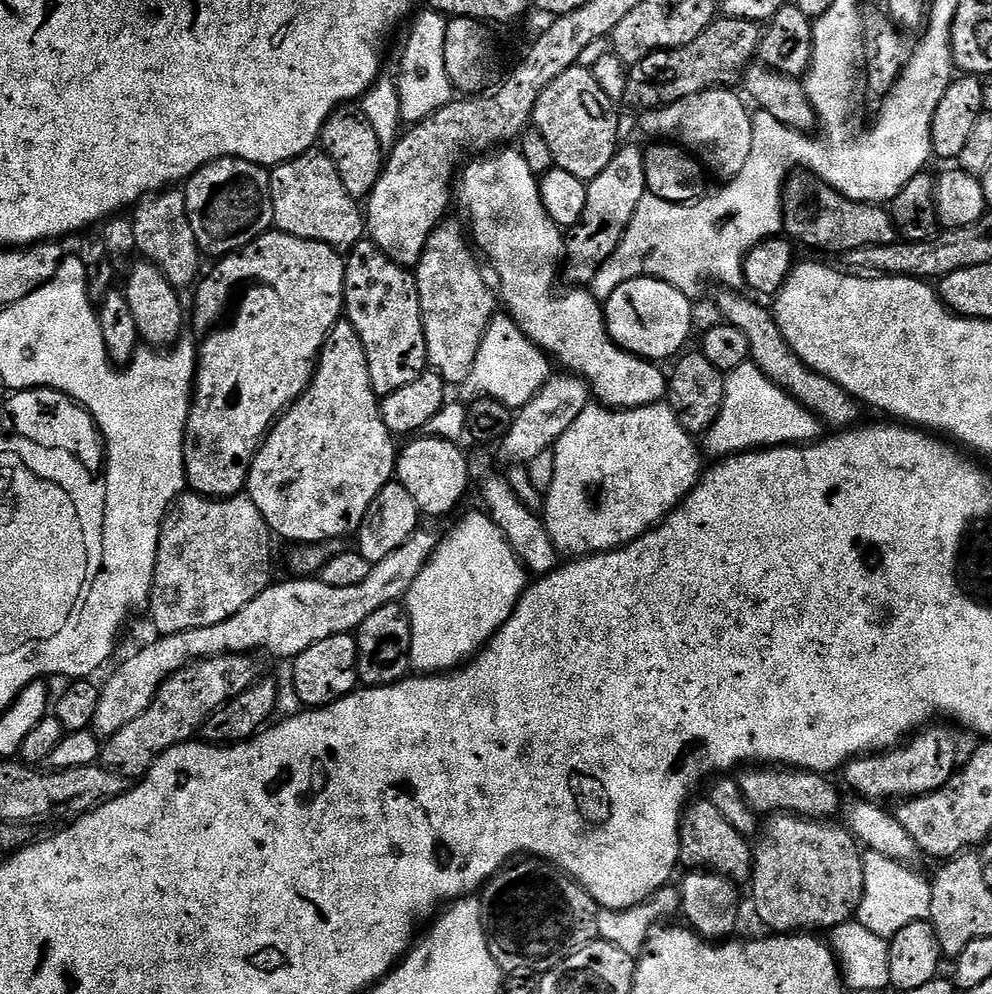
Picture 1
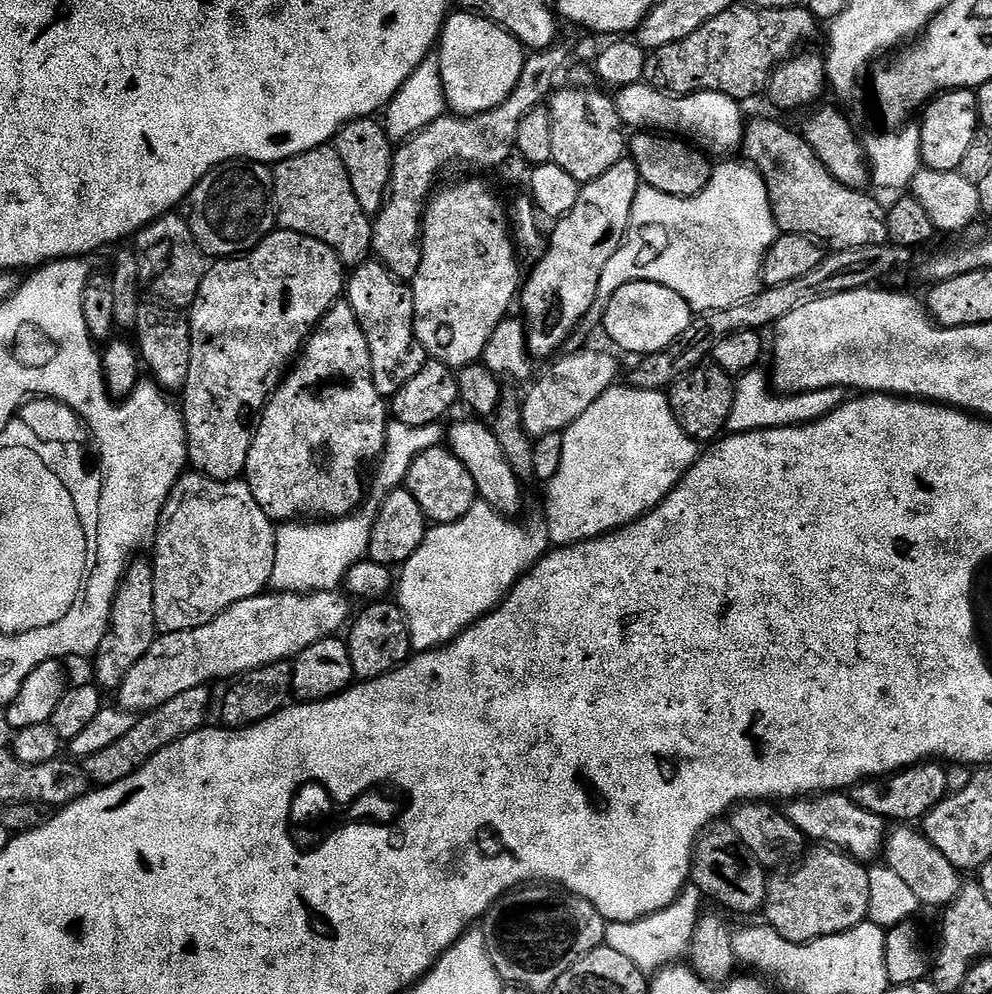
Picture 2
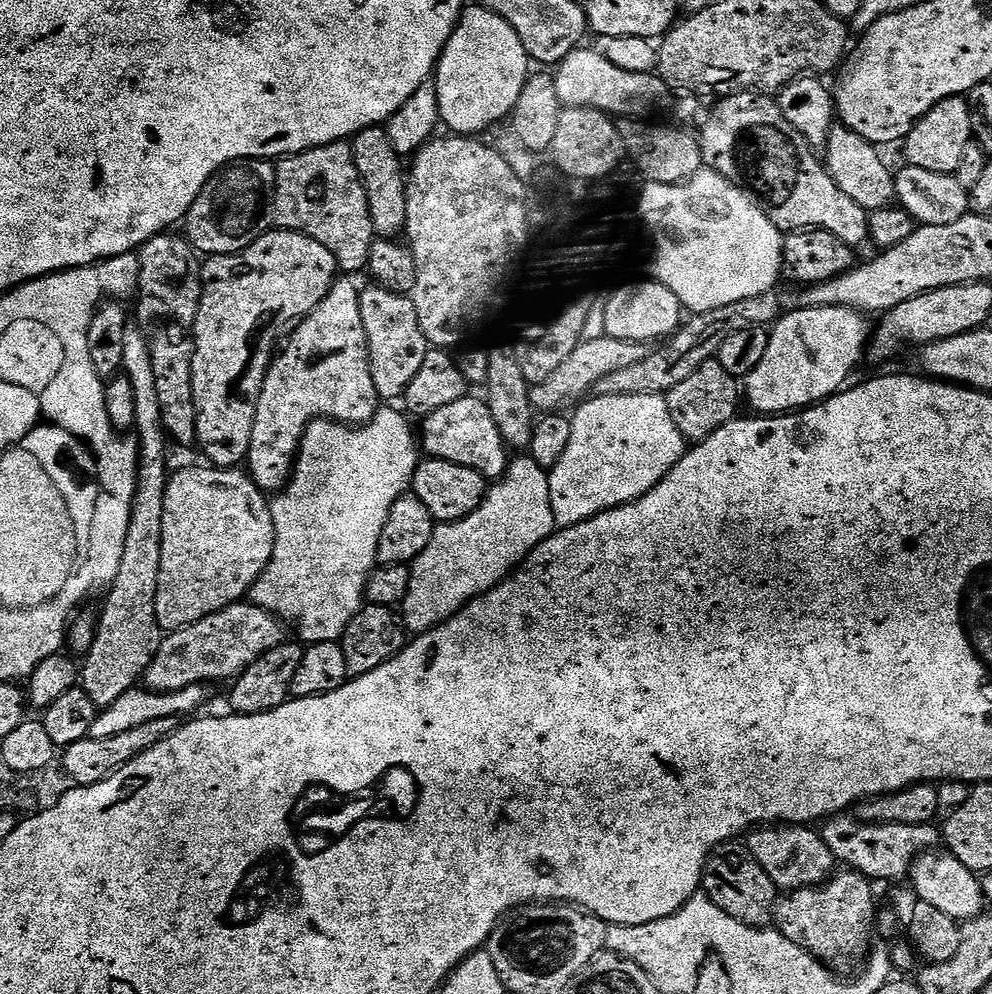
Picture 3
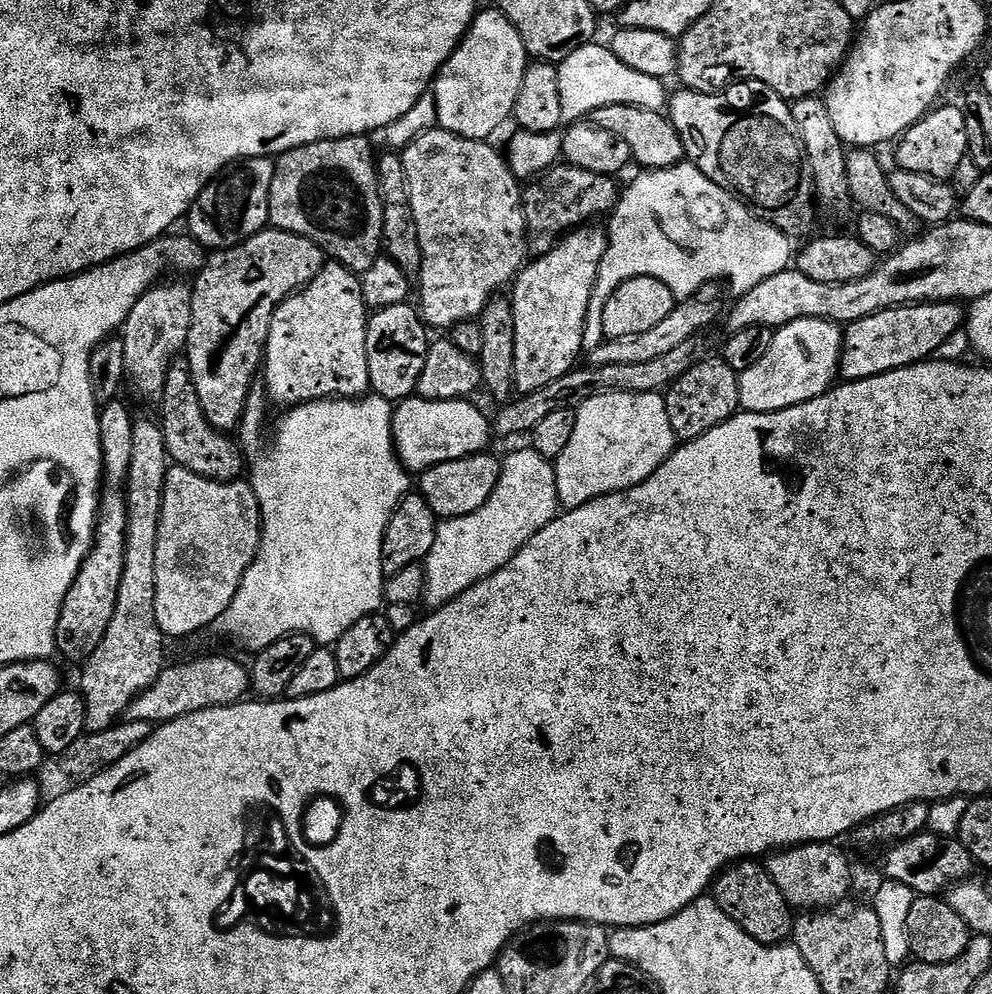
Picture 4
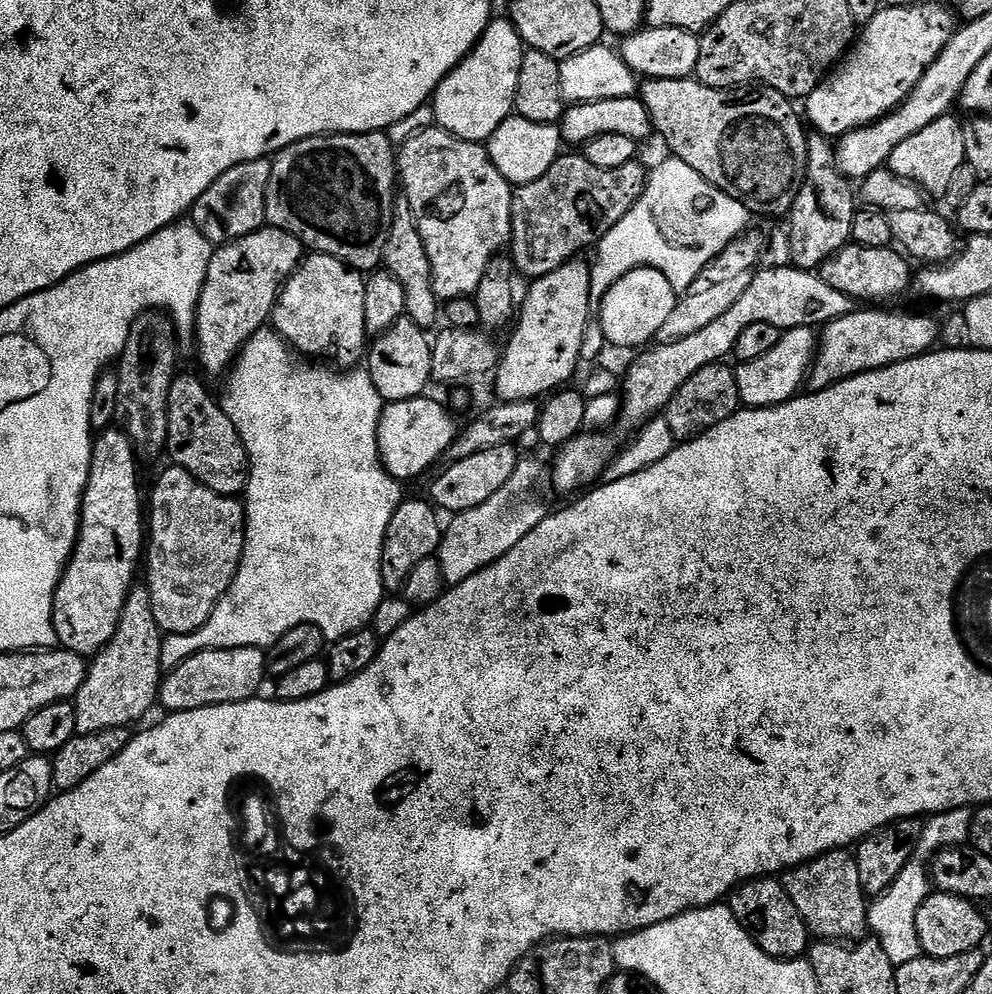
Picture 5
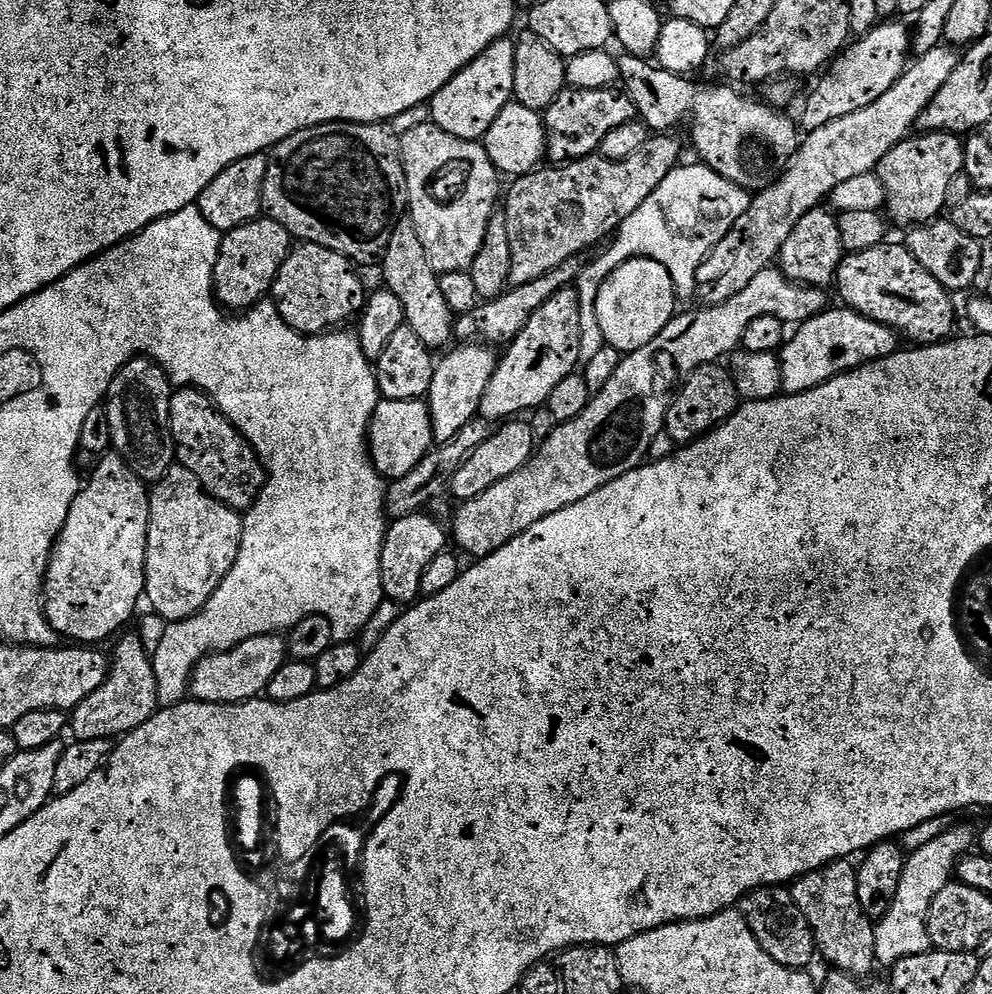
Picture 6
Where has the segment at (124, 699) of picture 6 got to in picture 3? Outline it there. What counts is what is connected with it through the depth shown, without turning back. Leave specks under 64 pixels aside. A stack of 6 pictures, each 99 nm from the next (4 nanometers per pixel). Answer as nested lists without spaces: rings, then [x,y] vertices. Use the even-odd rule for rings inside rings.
[[[128,322],[125,326],[123,341],[121,366],[122,374],[130,382],[130,386],[134,392],[134,418],[136,419],[134,425],[134,439],[136,442],[136,459],[138,461],[138,467],[136,469],[136,493],[132,498],[132,509],[130,510],[130,524],[126,526],[126,540],[122,546],[122,562],[118,562],[118,574],[112,579],[111,584],[109,584],[106,589],[106,595],[108,595],[108,597],[104,600],[104,609],[98,612],[94,646],[90,646],[88,655],[83,657],[82,660],[82,687],[86,694],[90,694],[90,702],[94,702],[97,709],[110,707],[117,698],[122,698],[122,694],[126,694],[126,690],[137,687],[137,685],[143,681],[144,671],[148,669],[150,662],[154,662],[154,654],[158,654],[158,646],[162,639],[162,629],[156,617],[156,595],[158,594],[158,566],[162,558],[162,506],[164,505],[164,495],[166,494],[166,486],[168,485],[168,478],[170,475],[167,464],[170,441],[168,433],[164,430],[164,423],[162,422],[162,406],[158,406],[158,389],[154,383],[154,368],[150,362],[150,350],[148,349],[150,343],[149,339],[135,328],[134,323]]]

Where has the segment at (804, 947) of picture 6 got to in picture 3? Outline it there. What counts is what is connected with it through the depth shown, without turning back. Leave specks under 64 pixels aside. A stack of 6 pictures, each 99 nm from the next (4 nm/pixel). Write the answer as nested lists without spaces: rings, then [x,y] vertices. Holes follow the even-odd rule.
[[[743,843],[720,844],[712,851],[704,863],[702,892],[714,902],[714,906],[718,906],[718,910],[726,910],[730,918],[738,918],[738,922],[746,926],[767,928],[773,923],[778,890],[774,882],[770,882],[770,874],[758,866],[758,858],[754,858]]]

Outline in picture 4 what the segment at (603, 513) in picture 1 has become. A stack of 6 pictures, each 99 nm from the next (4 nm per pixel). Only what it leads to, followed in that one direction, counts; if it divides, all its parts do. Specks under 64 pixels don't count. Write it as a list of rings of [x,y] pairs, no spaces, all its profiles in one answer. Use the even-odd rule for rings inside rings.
[[[607,392],[587,399],[575,409],[574,435],[566,450],[554,461],[556,466],[556,485],[561,509],[567,510],[586,506],[586,502],[594,502],[594,498],[602,498],[615,492],[629,492],[634,486],[646,482],[666,458],[676,451],[678,441],[674,434],[674,426],[670,426],[670,414],[661,393],[630,394],[629,392]]]

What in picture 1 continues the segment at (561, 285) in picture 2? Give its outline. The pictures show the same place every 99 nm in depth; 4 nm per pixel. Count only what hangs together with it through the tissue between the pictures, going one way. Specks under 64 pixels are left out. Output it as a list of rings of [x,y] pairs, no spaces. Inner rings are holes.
[[[628,144],[617,147],[614,158],[598,178],[587,181],[586,210],[575,228],[566,236],[566,276],[573,280],[573,285],[588,286],[598,274],[601,266],[614,254],[622,242],[624,232],[638,210],[638,202],[646,195],[646,166],[644,165],[644,148]]]

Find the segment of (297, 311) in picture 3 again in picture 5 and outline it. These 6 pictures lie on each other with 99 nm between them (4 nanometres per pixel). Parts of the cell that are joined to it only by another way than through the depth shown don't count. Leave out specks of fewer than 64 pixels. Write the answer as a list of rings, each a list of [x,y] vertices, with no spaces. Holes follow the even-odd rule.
[[[271,226],[259,228],[246,238],[238,238],[229,244],[221,244],[212,253],[212,261],[206,270],[200,301],[196,307],[196,330],[194,345],[200,351],[200,364],[208,372],[227,373],[250,337],[269,323],[272,307],[275,306],[284,284],[300,267],[306,249],[304,243],[286,230]]]

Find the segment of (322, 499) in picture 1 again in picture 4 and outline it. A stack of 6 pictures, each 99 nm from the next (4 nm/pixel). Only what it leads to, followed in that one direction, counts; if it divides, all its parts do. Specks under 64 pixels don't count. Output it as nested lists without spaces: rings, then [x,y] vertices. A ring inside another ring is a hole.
[[[328,262],[305,288],[287,296],[276,307],[262,361],[262,384],[264,380],[263,387],[271,403],[273,400],[274,403],[281,404],[281,409],[287,410],[296,407],[297,404],[309,404],[315,400],[359,398],[369,391],[366,330],[370,309],[363,303],[360,276],[346,266]]]

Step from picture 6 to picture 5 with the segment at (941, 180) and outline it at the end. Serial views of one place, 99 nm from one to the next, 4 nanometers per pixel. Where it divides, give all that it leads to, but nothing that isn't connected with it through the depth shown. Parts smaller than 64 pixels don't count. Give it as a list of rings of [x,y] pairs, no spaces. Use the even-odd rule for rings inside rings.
[[[949,114],[938,118],[930,122],[926,130],[918,130],[918,134],[906,138],[902,146],[894,146],[894,154],[890,154],[886,167],[894,174],[898,174],[898,178],[916,184],[921,192],[929,197],[942,198],[950,186],[952,175],[957,172],[958,166],[965,163],[966,146],[962,146],[964,125],[954,117],[955,115]]]

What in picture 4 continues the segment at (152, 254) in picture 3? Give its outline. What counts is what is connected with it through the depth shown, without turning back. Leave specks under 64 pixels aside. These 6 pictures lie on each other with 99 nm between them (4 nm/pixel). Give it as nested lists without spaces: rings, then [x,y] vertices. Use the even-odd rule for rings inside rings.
[[[157,283],[149,288],[146,294],[142,294],[140,301],[130,310],[122,329],[122,339],[125,344],[125,374],[127,383],[144,400],[159,401],[164,394],[166,386],[166,374],[172,367],[176,356],[188,347],[188,335],[192,325],[192,288],[184,284]]]

